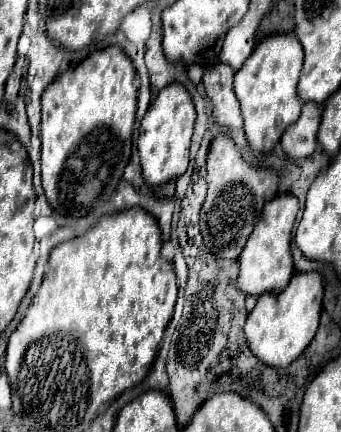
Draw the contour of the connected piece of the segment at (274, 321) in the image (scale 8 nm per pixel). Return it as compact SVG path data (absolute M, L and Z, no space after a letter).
M316 271L294 273L288 287L278 293L264 293L258 297L256 307L248 313L244 333L252 353L272 367L290 365L314 339L324 295L324 277Z

